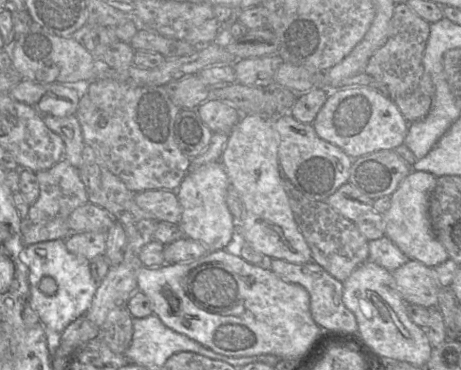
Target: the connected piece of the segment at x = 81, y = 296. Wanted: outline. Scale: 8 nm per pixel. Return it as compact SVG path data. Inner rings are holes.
M52 240L25 246L19 254L20 260L29 269L30 306L39 316L43 326L52 337L58 337L65 328L81 315L87 313L98 285L91 275L90 260L68 251L65 240ZM45 276L52 277L57 284L57 292L47 296L39 289L39 283Z

